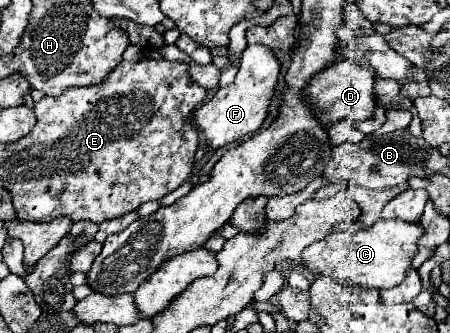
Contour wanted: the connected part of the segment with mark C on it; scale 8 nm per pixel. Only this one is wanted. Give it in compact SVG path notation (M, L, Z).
M379 218L371 228L331 232L327 238L313 242L301 254L301 266L319 276L329 276L341 286L359 288L393 288L397 286L411 266L411 258L417 252L417 238L421 236L419 224L401 220Z

